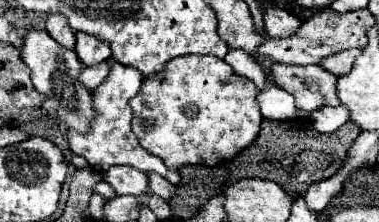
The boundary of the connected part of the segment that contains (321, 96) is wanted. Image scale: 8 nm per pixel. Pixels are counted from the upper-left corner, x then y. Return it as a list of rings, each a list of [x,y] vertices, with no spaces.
[[[273,65],[273,83],[295,97],[295,105],[307,113],[325,105],[341,105],[337,97],[337,77],[319,65],[293,67]]]

